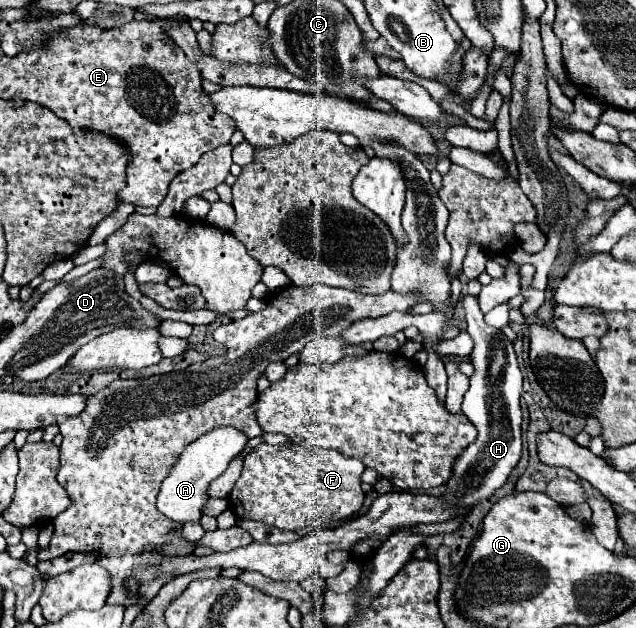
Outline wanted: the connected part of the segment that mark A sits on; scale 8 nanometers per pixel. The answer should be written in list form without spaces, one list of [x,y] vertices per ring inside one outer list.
[[[219,427],[219,429],[209,431],[207,435],[199,437],[197,441],[189,443],[183,449],[183,453],[179,455],[179,459],[173,465],[167,479],[161,483],[161,489],[157,495],[157,509],[167,519],[181,523],[181,525],[199,521],[203,517],[203,507],[209,501],[207,489],[209,489],[211,481],[217,479],[219,475],[223,475],[223,471],[227,469],[231,459],[243,451],[245,443],[247,443],[247,437],[233,427]]]

